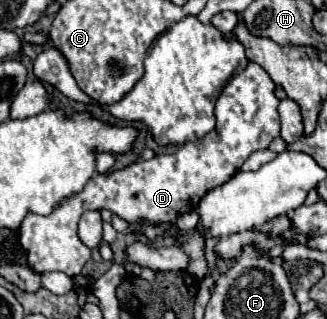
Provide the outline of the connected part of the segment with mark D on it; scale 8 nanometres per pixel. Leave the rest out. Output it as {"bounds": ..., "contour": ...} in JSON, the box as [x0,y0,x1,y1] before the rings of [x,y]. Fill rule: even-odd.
{"bounds":[18,62,280,276],"contour":[[[250,62],[244,72],[230,78],[218,96],[214,108],[216,128],[210,134],[186,142],[174,154],[154,156],[152,160],[134,162],[122,170],[94,174],[84,190],[60,200],[52,214],[28,214],[18,228],[20,246],[28,252],[28,266],[38,274],[52,270],[60,270],[68,276],[80,274],[90,258],[90,248],[78,238],[78,220],[86,210],[110,210],[128,222],[174,222],[178,216],[190,212],[208,190],[230,180],[252,152],[268,148],[270,142],[280,136],[278,102],[274,82],[266,70]]]}

